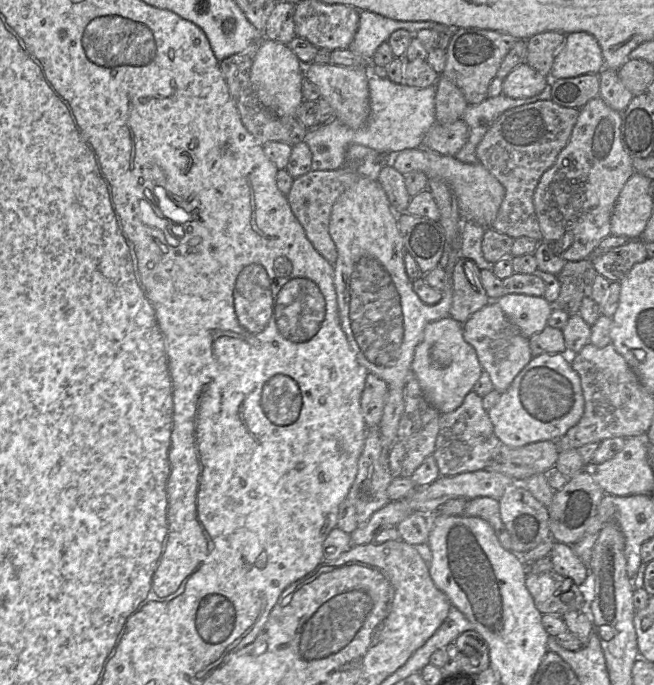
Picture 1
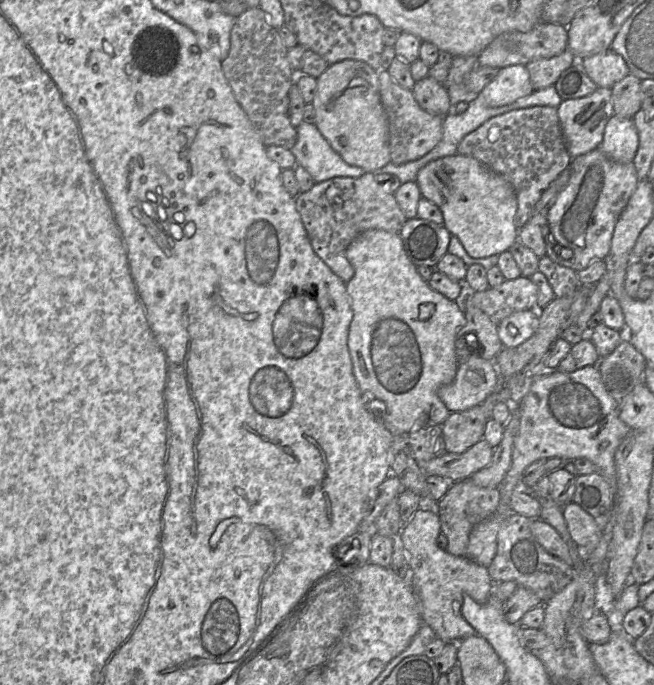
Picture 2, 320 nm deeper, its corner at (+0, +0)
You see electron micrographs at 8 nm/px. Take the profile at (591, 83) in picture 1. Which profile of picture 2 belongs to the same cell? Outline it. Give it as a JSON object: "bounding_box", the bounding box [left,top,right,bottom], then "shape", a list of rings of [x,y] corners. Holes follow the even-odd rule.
{"bounding_box":[554,60,598,101],"shape":[[[576,60],[573,66],[565,70],[560,75],[554,86],[562,101],[588,96],[598,88],[598,86],[592,81],[592,79],[588,77],[584,72],[584,69],[579,60]]]}

